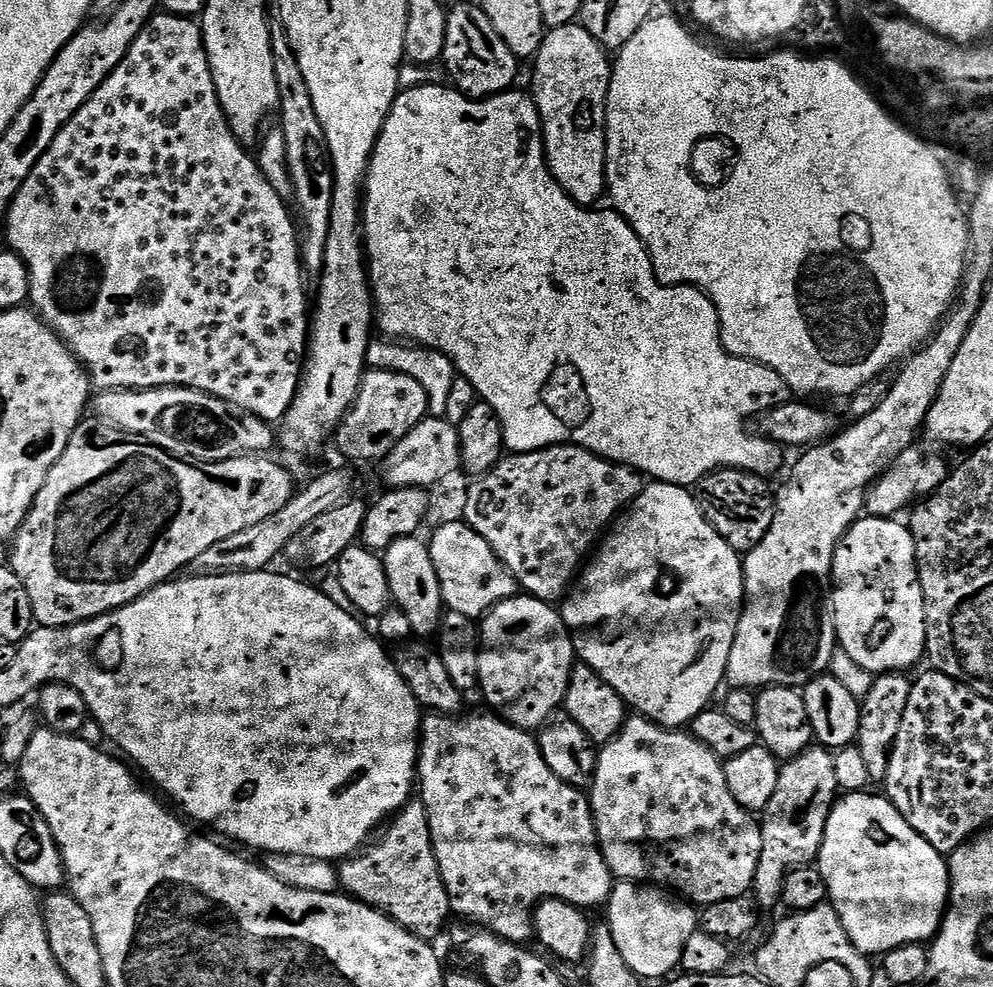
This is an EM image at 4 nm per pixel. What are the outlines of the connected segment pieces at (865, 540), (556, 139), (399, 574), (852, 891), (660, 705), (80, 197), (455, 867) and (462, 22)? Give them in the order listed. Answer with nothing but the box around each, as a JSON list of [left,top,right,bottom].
[[830,514,926,674],[530,22,613,206],[382,536,446,637],[818,790,950,958],[562,482,744,730],[6,14,310,422],[418,712,614,946],[442,4,518,100]]

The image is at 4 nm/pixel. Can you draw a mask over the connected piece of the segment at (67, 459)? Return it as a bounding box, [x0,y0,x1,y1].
[10,418,294,628]

